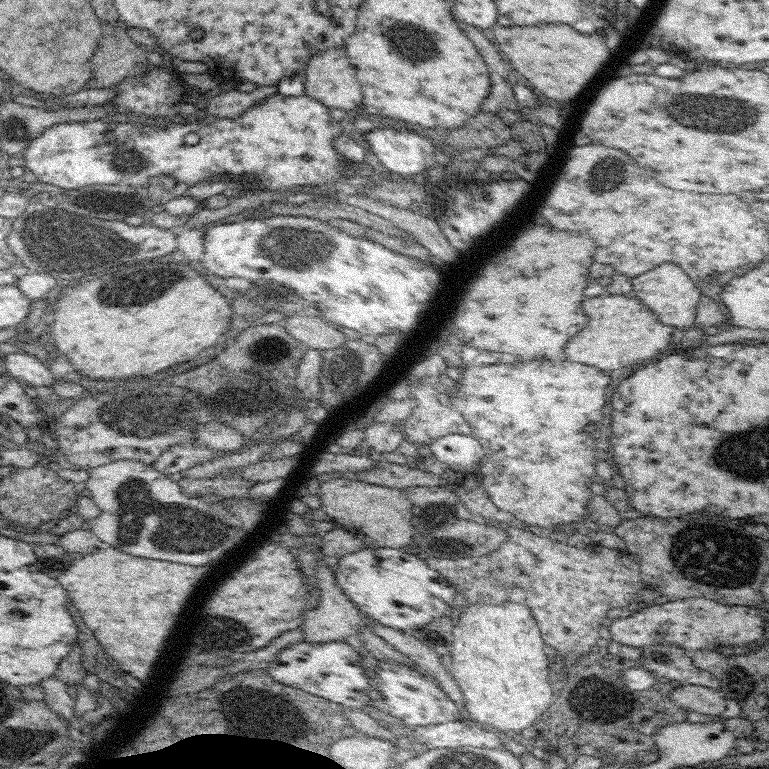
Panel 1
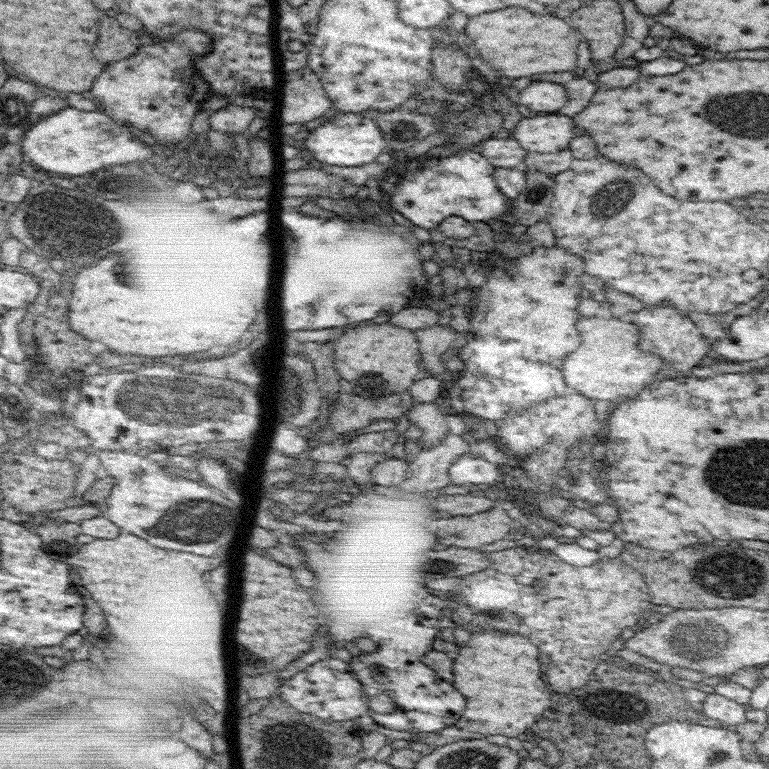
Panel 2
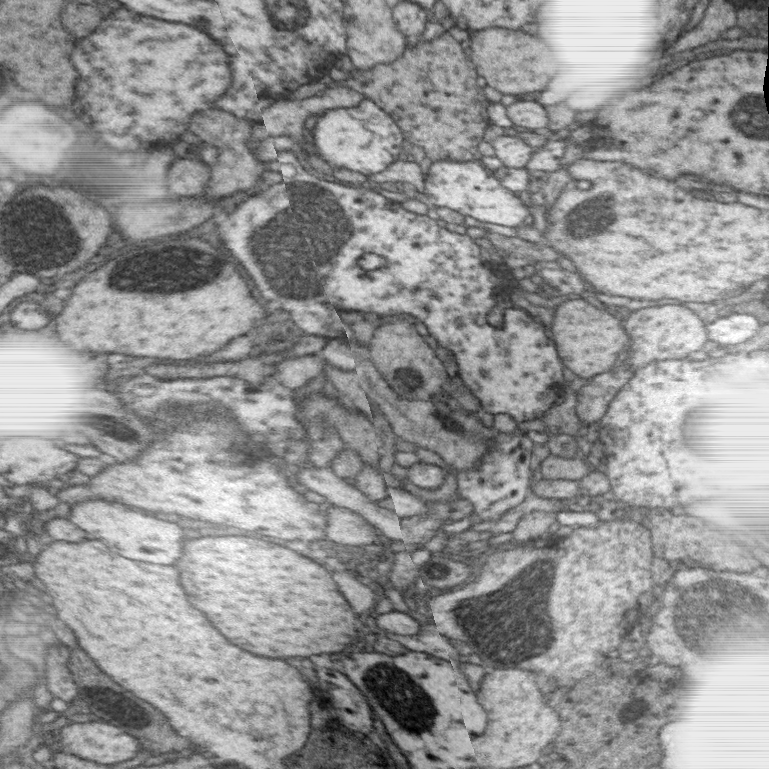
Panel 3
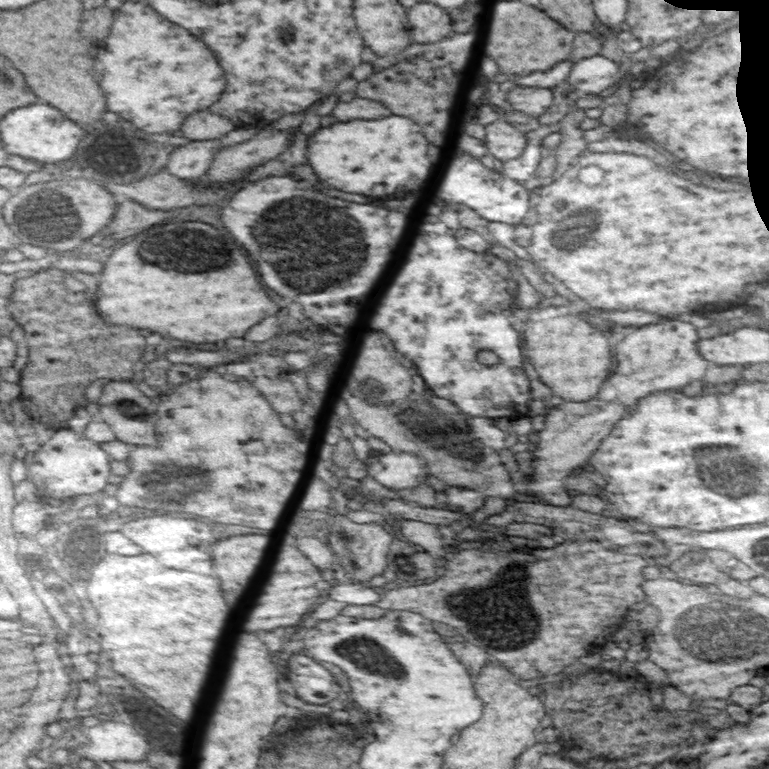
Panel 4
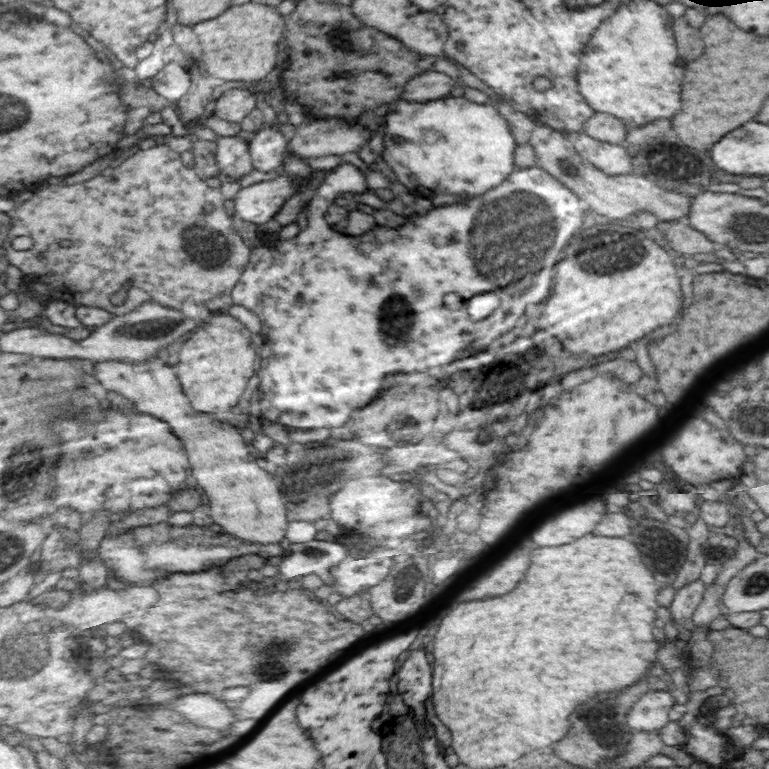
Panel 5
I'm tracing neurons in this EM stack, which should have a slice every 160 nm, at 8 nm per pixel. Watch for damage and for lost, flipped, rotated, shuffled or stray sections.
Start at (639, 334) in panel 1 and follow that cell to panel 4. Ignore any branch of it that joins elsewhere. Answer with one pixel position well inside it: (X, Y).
(573, 358)

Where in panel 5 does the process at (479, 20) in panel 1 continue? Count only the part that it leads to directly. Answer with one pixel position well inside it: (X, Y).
(380, 3)

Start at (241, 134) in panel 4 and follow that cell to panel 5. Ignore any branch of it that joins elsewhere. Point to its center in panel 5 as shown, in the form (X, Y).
(612, 159)

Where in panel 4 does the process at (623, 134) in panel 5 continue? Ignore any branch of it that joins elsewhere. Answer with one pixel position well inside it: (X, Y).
(204, 126)

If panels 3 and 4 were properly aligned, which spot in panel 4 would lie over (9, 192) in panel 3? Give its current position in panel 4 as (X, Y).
(26, 183)

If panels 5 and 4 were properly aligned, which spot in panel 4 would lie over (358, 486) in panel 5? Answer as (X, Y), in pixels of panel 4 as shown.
(417, 449)

